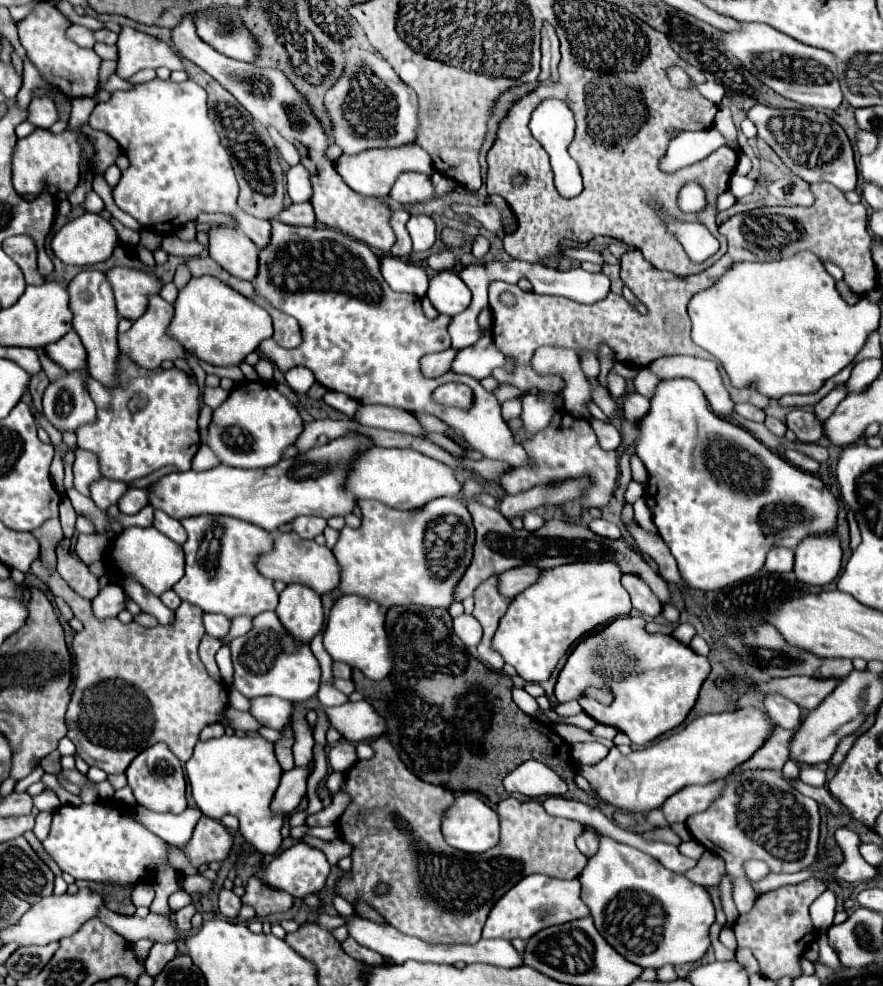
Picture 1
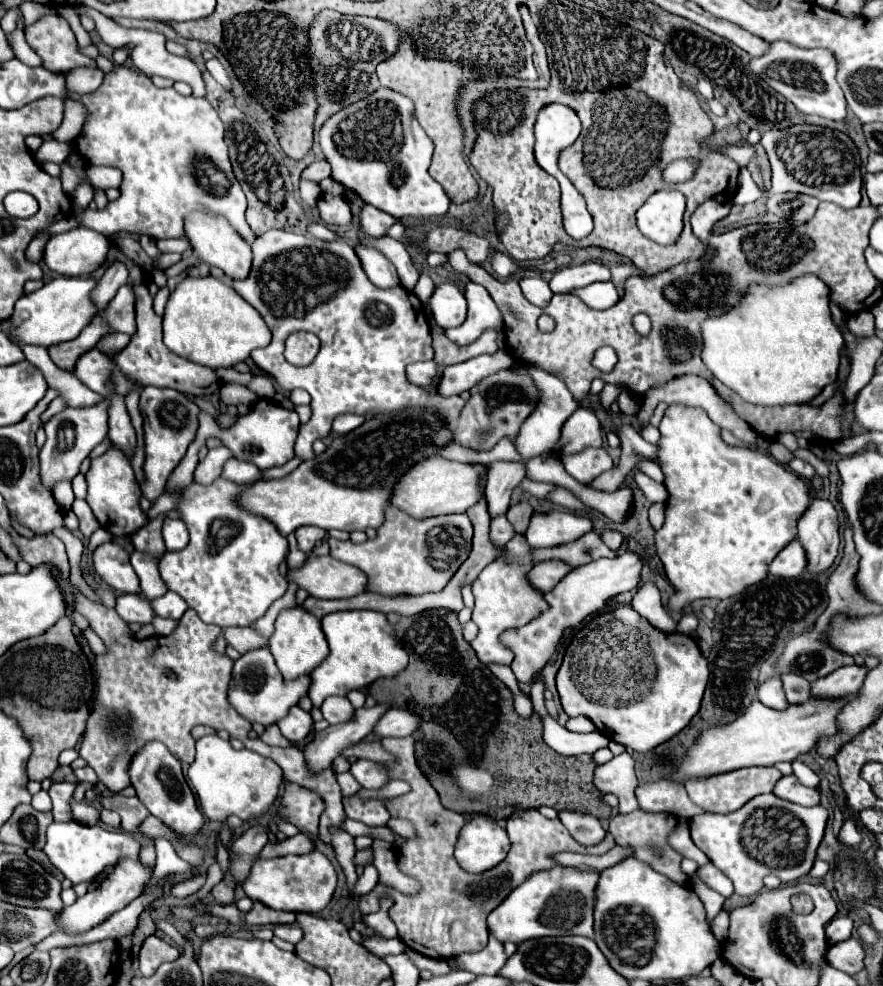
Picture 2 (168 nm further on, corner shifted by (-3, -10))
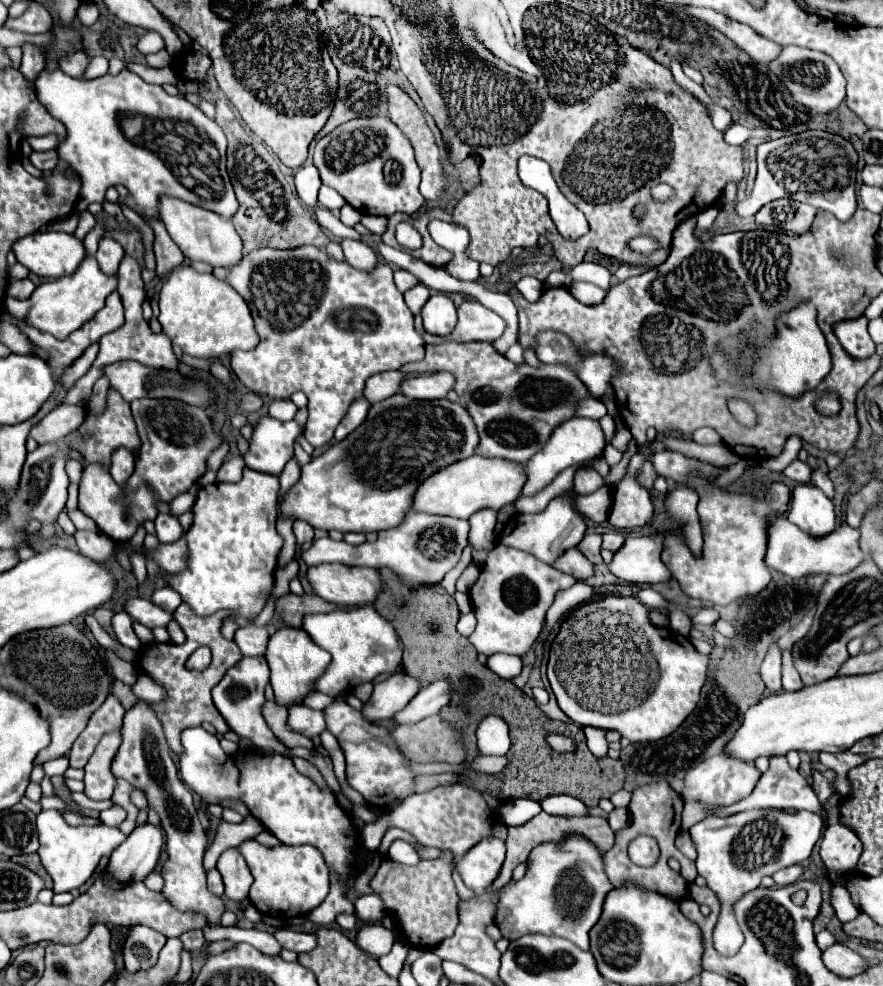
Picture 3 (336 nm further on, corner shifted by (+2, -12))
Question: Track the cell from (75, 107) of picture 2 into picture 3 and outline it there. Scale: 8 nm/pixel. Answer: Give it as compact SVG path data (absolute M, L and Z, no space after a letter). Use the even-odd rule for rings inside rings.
M39 136L39 138L25 138L27 144L31 146L33 152L45 152L45 150L53 150L57 146L57 138L55 136Z

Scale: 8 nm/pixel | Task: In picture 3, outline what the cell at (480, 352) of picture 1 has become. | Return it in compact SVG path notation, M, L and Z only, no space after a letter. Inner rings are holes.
M449 372L407 376L399 386L399 392L415 400L437 400L437 398L445 398L447 392L453 388L453 384L455 378Z

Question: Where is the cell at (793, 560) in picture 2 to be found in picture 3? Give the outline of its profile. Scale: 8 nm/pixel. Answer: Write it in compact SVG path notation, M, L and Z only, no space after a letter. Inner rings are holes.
M769 516L765 562L773 570L779 570L791 578L803 578L809 574L841 576L851 572L851 568L859 566L859 562L863 560L867 560L867 554L859 548L859 530L847 524L837 526L835 532L829 532L827 536L815 538L815 536L807 536L803 530L791 524L787 516Z

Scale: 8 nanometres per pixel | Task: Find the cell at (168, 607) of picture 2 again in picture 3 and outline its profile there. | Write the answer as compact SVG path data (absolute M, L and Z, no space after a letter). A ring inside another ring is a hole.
M163 586L163 588L157 588L151 596L151 600L161 606L163 610L169 610L169 612L175 612L177 606L181 604L181 596L179 592L175 592L171 586Z

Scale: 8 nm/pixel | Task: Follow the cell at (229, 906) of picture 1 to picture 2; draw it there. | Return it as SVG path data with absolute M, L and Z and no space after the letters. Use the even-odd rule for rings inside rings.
M220 882L220 884L216 884L216 886L212 888L212 896L214 896L214 900L216 900L218 904L222 904L222 906L234 902L234 890L230 890L224 882Z

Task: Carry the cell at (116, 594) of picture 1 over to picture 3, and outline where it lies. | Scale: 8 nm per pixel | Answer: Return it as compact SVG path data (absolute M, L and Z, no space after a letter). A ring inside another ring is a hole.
M135 598L127 602L127 614L145 624L147 628L155 628L155 626L167 626L173 620L173 614L155 606L151 600L143 600L143 598Z

